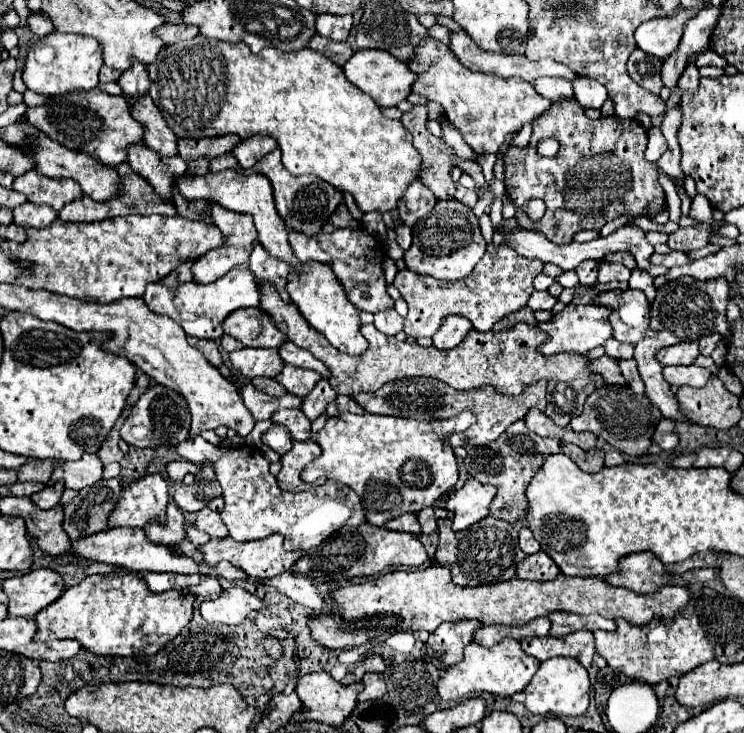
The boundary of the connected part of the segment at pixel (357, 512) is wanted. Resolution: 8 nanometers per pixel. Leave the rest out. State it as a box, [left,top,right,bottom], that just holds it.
[178,436,366,550]

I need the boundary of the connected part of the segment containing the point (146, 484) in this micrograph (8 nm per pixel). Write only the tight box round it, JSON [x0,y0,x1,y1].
[108,474,166,528]

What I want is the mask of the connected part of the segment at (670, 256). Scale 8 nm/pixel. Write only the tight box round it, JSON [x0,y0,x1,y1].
[650,252,690,268]

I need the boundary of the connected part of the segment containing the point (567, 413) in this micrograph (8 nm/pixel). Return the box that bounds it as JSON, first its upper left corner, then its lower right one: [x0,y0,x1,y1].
[260,282,602,428]

